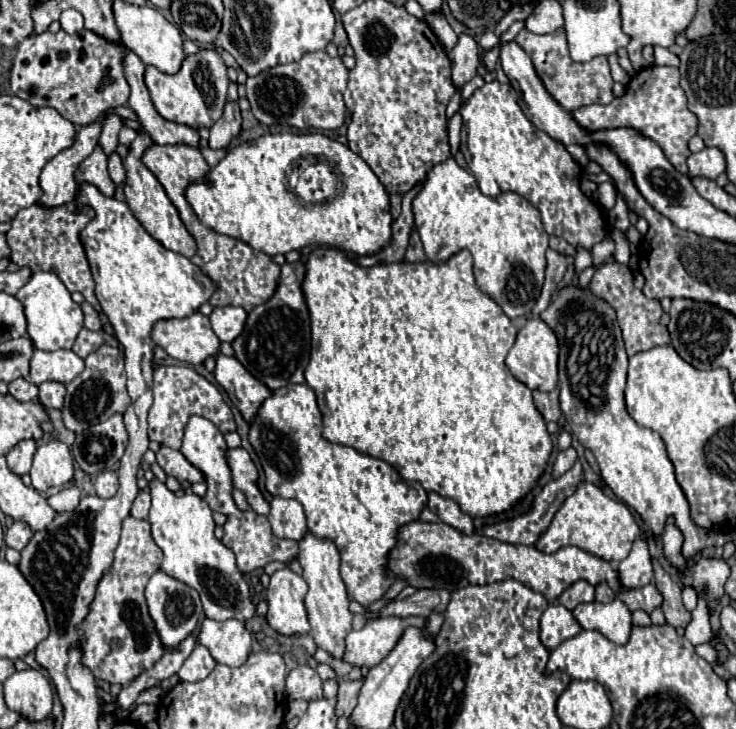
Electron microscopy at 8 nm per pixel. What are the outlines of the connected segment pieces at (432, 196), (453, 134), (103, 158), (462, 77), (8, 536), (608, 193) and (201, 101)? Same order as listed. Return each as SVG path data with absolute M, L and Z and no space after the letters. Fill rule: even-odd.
M449 158L427 172L421 190L413 198L413 216L425 254L431 262L445 262L449 256L467 248L473 254L473 272L479 290L493 298L509 318L531 314L545 278L545 250L549 246L549 236L543 230L539 210L523 196L515 192L503 192L495 198L481 194L475 176L461 168L455 158Z
M459 111L448 120L448 138L453 150L459 150L459 132L461 132L462 118Z
M97 146L93 150L93 154L79 164L79 170L75 172L75 180L77 180L77 184L89 182L89 184L97 186L105 196L113 196L115 184L109 178L109 172L107 172L107 154L103 154L101 146Z
M461 34L457 46L449 52L451 68L453 68L453 84L463 88L479 68L479 44L469 34Z
M13 522L13 526L7 528L5 532L5 544L15 550L23 550L31 540L31 536L33 536L33 530L25 522Z
M613 182L599 184L599 204L605 210L611 210L615 206L615 186L613 186Z
M199 48L197 54L187 54L177 74L165 74L155 66L147 66L145 84L149 88L149 94L157 112L165 120L187 124L193 128L199 128L199 126L209 128L223 114L229 80L227 80L227 66L223 64L221 54L215 48Z

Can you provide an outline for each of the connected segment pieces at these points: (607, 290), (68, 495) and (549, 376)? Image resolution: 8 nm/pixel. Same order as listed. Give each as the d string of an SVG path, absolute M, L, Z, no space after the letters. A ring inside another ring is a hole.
M609 260L609 262L601 264L595 270L589 288L591 288L591 292L595 296L603 298L605 302L609 302L615 308L617 322L619 322L619 326L623 330L623 340L625 340L625 348L627 348L629 356L633 356L637 352L643 352L643 350L651 350L653 346L661 346L661 344L671 342L667 328L659 324L659 318L663 314L663 308L661 308L659 300L647 298L641 290L637 290L633 286L633 274L631 274L629 266L619 264L615 260Z
M67 488L51 498L47 498L49 506L55 510L55 512L65 512L65 510L75 510L79 506L79 500L81 500L81 492L79 488Z
M531 318L519 330L517 340L507 354L505 364L507 364L509 372L519 382L523 382L527 388L551 392L557 386L557 354L559 354L559 346L557 346L557 338L555 338L553 330L541 318Z

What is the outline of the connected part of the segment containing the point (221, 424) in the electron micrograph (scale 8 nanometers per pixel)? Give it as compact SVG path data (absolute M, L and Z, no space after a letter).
M153 362L153 404L149 410L149 440L157 440L161 446L169 446L173 450L181 448L183 430L187 426L187 418L203 416L211 420L223 434L235 432L235 418L231 408L223 400L223 394L215 384L211 384L205 376L195 372L189 366L161 366Z

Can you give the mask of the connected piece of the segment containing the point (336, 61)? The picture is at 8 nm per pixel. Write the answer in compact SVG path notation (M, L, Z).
M327 52L305 54L299 62L279 64L247 78L247 100L251 102L253 116L263 124L287 124L299 130L321 128L333 130L345 122L343 92L347 88L349 70L341 58L331 58Z

